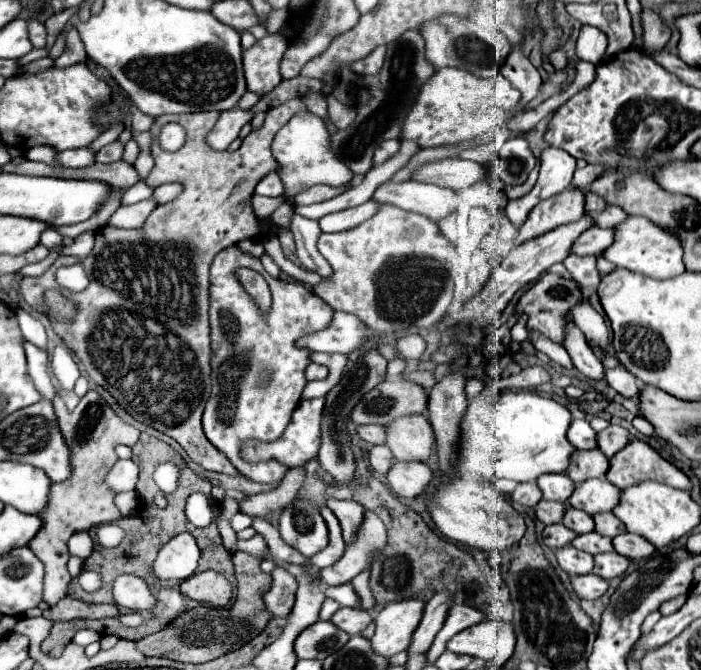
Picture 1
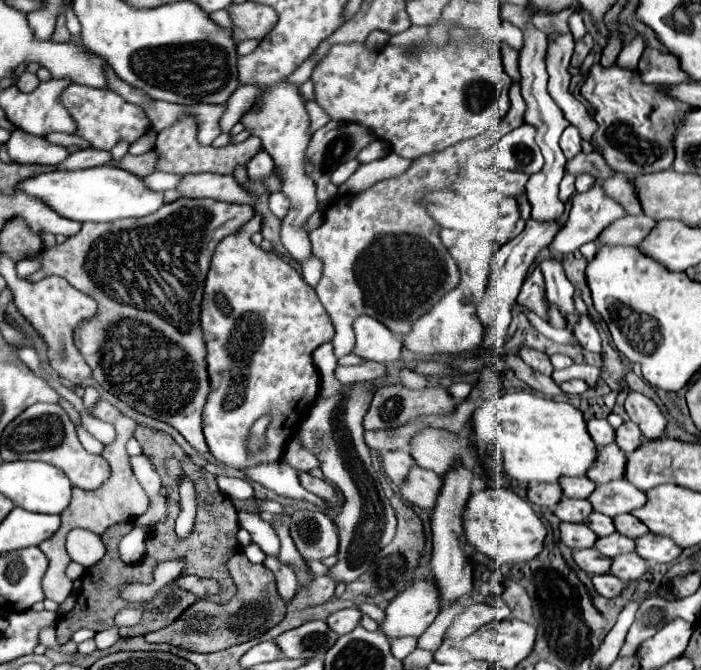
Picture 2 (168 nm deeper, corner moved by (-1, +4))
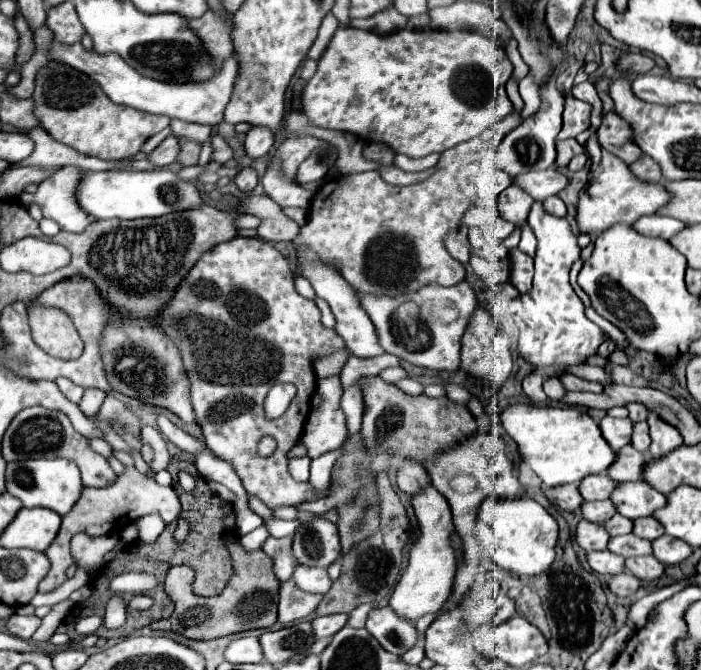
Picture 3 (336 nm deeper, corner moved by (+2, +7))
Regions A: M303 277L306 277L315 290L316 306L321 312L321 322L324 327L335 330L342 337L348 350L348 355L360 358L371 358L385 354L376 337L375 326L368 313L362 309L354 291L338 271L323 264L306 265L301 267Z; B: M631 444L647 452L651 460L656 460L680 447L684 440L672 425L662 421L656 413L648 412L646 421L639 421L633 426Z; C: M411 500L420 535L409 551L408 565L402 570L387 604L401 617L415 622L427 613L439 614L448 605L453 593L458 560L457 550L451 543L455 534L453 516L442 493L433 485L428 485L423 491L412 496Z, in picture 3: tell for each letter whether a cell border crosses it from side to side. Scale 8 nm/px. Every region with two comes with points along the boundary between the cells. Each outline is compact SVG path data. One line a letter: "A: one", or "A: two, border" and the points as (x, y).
A: two, border (317, 298), (321, 298), (328, 305), (335, 319), (334, 328)
B: two, border (647, 420), (649, 437), (651, 439), (648, 451)
C: one

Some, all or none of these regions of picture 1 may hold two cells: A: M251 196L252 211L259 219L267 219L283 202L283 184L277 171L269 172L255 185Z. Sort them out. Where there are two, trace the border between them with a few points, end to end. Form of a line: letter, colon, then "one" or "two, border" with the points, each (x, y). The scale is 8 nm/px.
A: two, border (255, 193), (267, 196), (282, 196)

